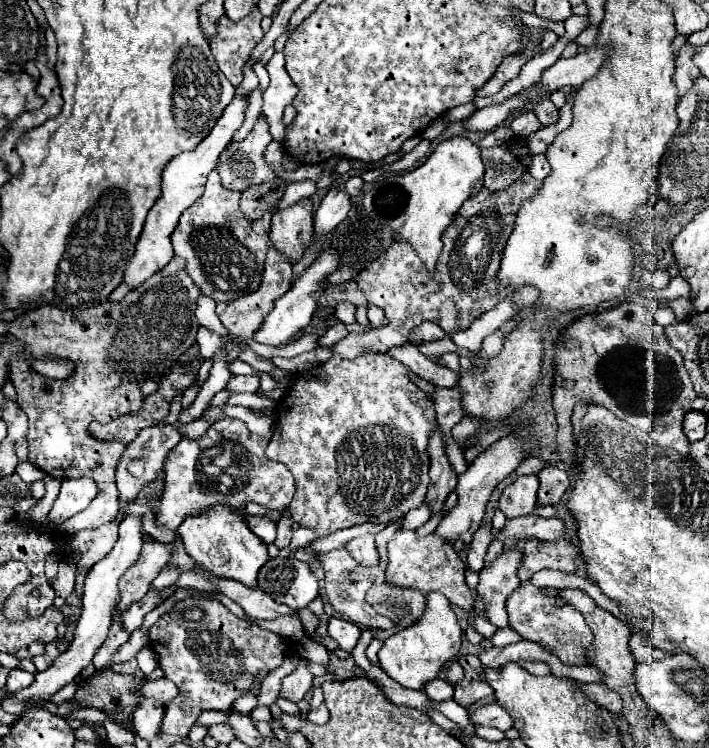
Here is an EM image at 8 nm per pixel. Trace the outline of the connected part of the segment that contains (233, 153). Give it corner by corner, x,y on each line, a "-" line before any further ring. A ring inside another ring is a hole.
260,117
250,135
240,143
230,143
218,159
222,185
230,191
244,191
250,185
276,179
278,175
264,161
264,149
272,141
268,123

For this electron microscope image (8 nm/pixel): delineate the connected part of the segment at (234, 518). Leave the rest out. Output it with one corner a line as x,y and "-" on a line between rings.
216,505
208,509
204,515
188,517
178,527
178,535
184,543
186,553
194,559
198,567
208,571
210,575
220,579
234,579
246,587
258,587
256,575
260,567
268,561
268,551
266,545
260,541
260,537
256,537
248,529
248,525
236,511
224,505

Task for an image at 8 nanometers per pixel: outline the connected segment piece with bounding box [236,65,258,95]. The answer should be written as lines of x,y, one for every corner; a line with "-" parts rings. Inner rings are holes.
248,65
248,67
244,67
244,81
242,81
242,85
240,85
236,91
248,95
248,93
254,91
256,87
258,87
258,77
256,77
252,65

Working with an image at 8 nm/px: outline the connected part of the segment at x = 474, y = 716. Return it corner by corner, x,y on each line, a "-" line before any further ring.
498,703
482,705
474,713
470,713
468,717
470,717
472,725
488,725
488,727
496,727
500,731
506,731
506,729
510,729
514,725
512,717

